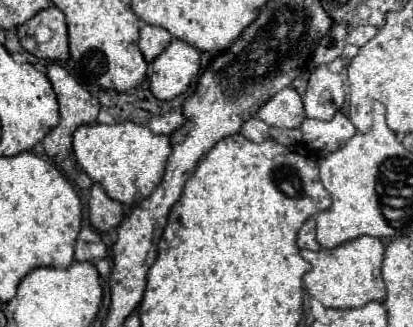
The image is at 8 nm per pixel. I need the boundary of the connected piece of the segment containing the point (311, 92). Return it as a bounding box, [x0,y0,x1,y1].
[304,66,346,120]

